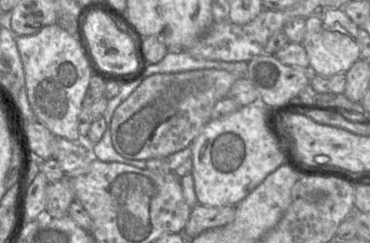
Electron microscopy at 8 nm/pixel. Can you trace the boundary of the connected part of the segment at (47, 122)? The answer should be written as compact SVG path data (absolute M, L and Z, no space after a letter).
M55 23L43 27L36 34L16 36L16 44L23 65L28 101L37 121L55 137L78 141L78 116L92 74L76 38Z

